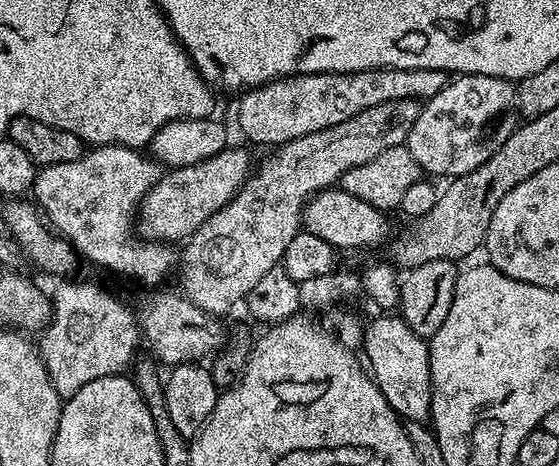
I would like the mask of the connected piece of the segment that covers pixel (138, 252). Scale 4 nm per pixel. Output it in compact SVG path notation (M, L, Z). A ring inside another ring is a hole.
M99 145L80 159L72 159L72 163L41 166L34 175L33 200L51 230L66 238L79 258L86 260L87 257L92 264L111 269L114 273L127 273L143 281L146 287L158 287L166 273L175 272L176 249L170 243L135 236L135 210L146 192L162 178L163 172L163 166L142 149L130 149L127 145Z

